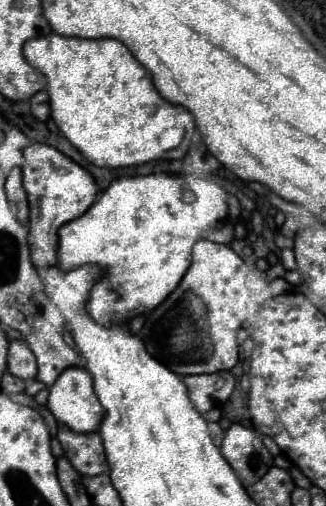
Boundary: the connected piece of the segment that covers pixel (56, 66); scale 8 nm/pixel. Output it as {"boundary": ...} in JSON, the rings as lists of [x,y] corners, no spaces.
{"boundary":[[[49,33],[45,37],[29,39],[23,45],[23,55],[29,65],[39,69],[47,77],[47,93],[51,105],[51,117],[61,129],[61,133],[71,141],[81,155],[97,167],[117,169],[129,165],[141,165],[153,159],[183,159],[193,133],[195,119],[181,105],[171,105],[165,101],[155,85],[151,75],[131,51],[117,39],[79,39],[63,37],[59,33]]]}

